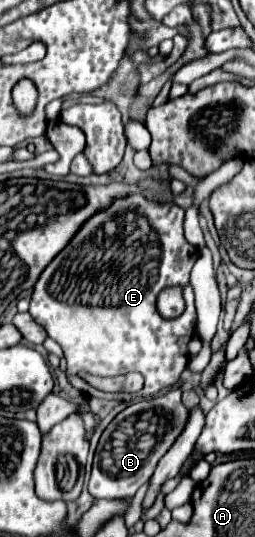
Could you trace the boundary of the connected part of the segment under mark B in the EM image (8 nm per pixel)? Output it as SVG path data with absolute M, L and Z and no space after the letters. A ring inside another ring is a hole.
M172 389L162 397L150 397L128 405L104 429L92 465L88 491L94 499L130 499L152 477L162 455L172 447L190 417L190 409L182 403L182 391ZM140 433L144 439L140 441Z

